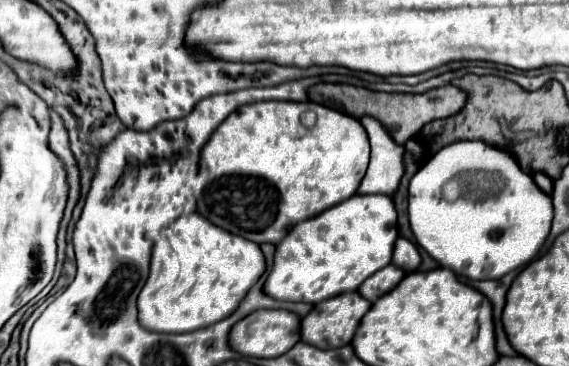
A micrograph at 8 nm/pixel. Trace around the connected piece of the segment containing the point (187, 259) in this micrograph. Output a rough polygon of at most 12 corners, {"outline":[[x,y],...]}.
{"outline":[[182,215],[154,243],[140,323],[188,333],[232,315],[258,243]]}

